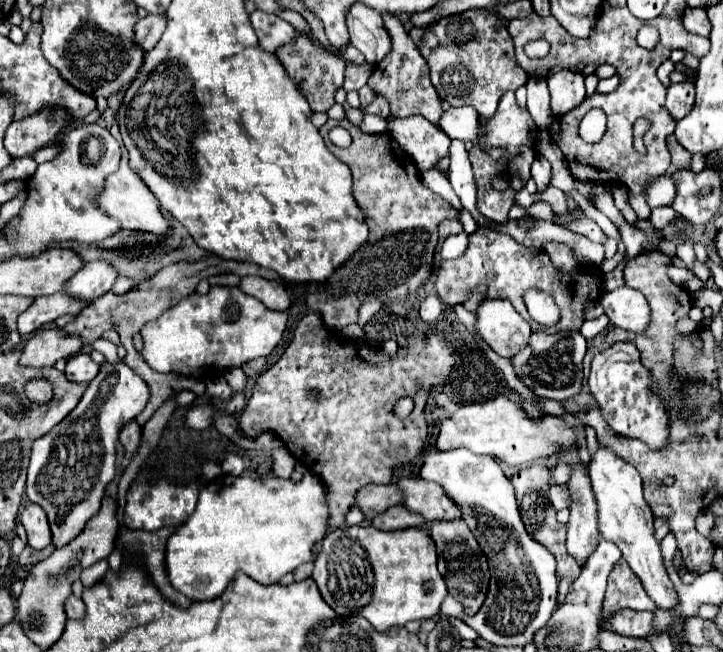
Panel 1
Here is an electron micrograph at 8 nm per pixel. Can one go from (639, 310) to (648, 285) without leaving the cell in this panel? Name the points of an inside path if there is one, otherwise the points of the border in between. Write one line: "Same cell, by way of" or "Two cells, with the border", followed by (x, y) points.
Two cells, with the border (609, 323), (628, 332), (638, 334), (644, 333), (648, 326), (651, 325), (651, 308), (646, 297), (639, 290), (626, 285)

